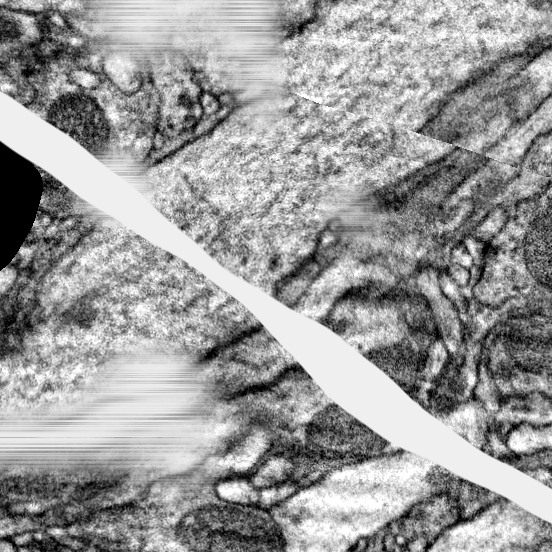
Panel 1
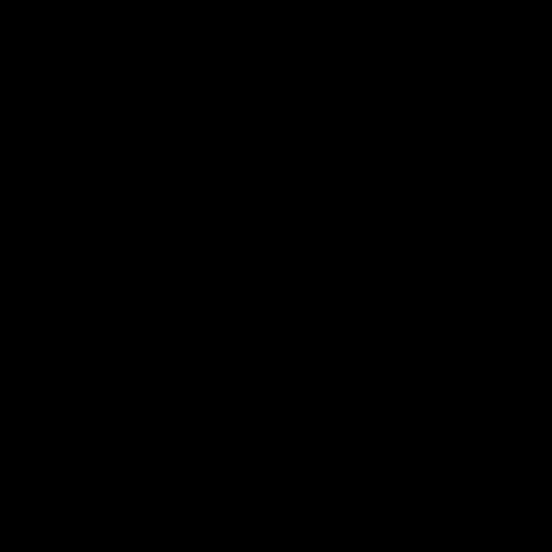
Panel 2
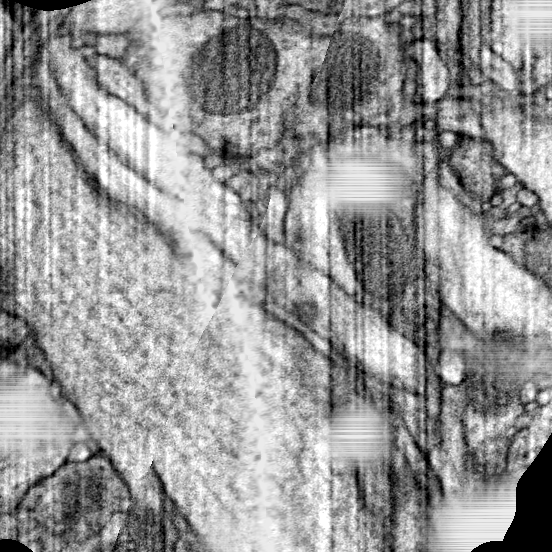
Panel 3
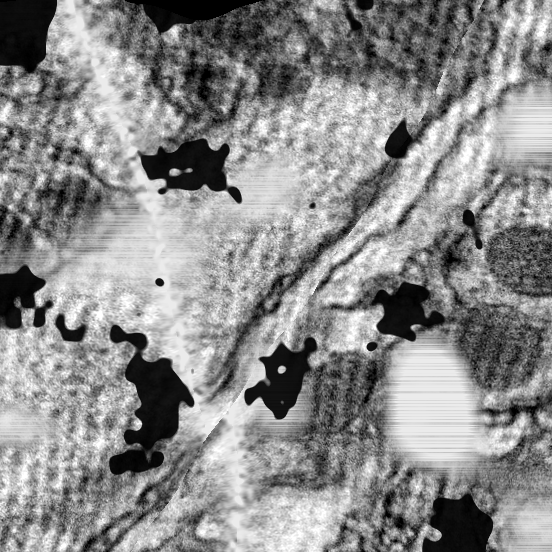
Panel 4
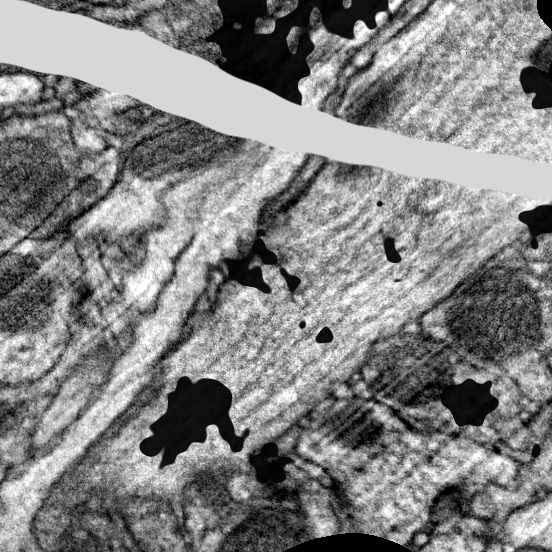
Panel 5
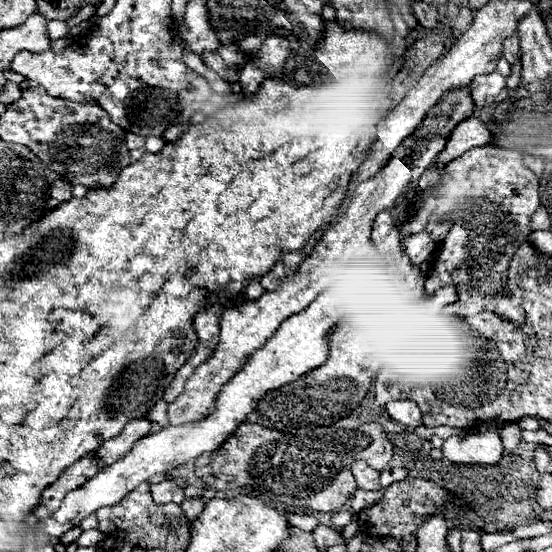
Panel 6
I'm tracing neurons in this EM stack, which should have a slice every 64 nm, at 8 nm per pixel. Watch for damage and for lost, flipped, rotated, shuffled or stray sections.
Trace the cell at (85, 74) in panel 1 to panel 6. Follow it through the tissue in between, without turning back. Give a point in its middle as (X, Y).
(72, 135)

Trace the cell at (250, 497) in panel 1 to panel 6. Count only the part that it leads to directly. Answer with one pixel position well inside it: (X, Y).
(165, 492)

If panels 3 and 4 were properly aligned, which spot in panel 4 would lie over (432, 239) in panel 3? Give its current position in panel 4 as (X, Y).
(342, 459)

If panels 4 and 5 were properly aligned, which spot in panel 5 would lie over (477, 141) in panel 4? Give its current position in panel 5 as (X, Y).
(59, 422)

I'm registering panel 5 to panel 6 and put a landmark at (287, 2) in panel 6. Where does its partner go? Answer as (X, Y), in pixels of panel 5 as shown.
(211, 508)

